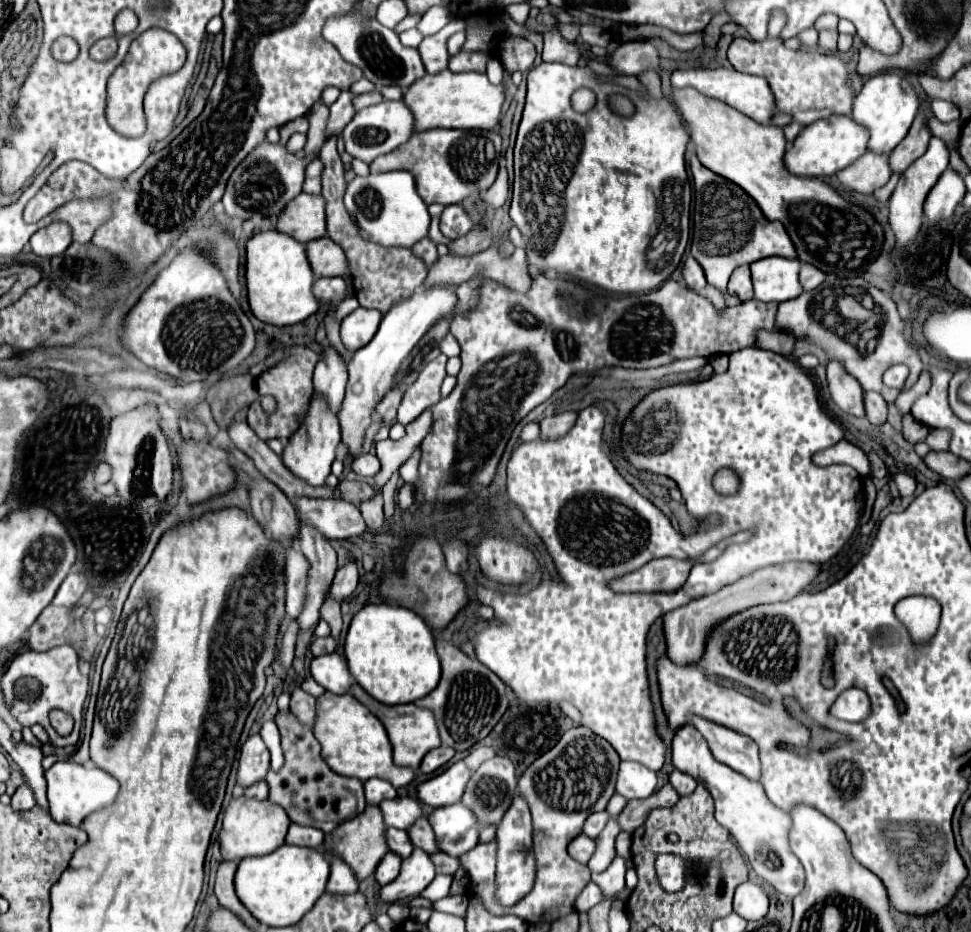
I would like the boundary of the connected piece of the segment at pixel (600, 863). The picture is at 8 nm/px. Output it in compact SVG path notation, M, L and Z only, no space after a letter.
M610 817L610 821L608 821L608 825L604 827L602 835L596 837L596 851L594 851L594 855L590 857L590 861L588 861L588 869L590 869L592 873L602 873L602 871L612 863L612 859L616 857L614 839L616 839L618 833L620 833L620 827L616 827L616 819Z

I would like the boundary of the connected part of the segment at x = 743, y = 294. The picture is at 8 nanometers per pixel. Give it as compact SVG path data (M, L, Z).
M744 265L744 267L738 267L732 277L730 277L730 283L728 283L728 293L738 297L740 301L748 301L754 297L754 291L752 291L752 279L750 279L750 269Z

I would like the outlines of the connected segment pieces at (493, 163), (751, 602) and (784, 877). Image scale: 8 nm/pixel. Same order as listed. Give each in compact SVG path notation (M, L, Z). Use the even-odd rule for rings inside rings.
M428 129L412 133L408 143L376 157L370 173L404 169L416 179L416 191L426 205L454 205L468 195L488 189L498 173L500 135L496 131L460 131L460 129Z
M792 561L792 563L784 563L784 565L772 565L772 567L758 569L752 575L748 575L748 577L744 577L744 579L732 583L732 585L726 585L712 595L704 595L700 599L690 601L688 605L684 605L680 609L666 613L662 617L662 629L664 629L666 651L668 651L670 659L674 663L698 661L702 651L704 651L706 637L716 623L724 621L726 617L734 615L736 611L744 611L744 609L754 607L754 605L788 601L794 595L798 595L800 591L804 591L818 575L820 575L820 565L810 563L810 561L796 561L796 563Z
M684 725L676 731L670 751L672 765L678 771L694 777L698 783L704 783L704 787L710 791L716 805L716 821L724 825L736 839L738 847L742 849L742 853L746 853L756 875L768 881L778 893L784 893L788 897L800 893L804 887L804 867L788 847L788 831L792 827L790 815L766 799L766 793L758 781L752 781L742 773L718 763L694 725Z

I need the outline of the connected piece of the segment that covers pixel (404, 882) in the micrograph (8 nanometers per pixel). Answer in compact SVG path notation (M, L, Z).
M414 847L412 855L402 859L400 875L396 877L396 881L380 889L380 899L384 903L396 903L396 901L418 897L428 887L428 883L432 883L434 877L436 871L430 861L430 855Z

